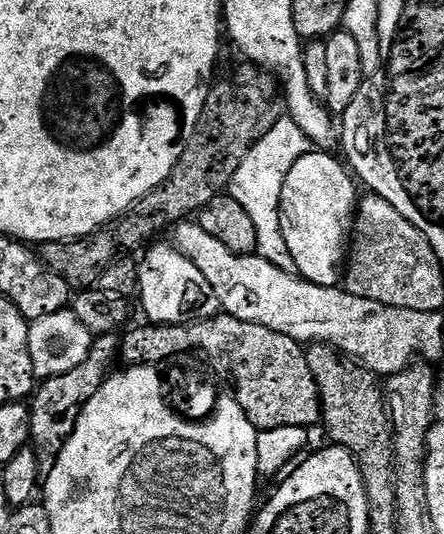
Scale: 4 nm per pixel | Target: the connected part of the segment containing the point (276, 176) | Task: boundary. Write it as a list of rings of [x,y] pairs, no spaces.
[[[290,116],[281,117],[277,124],[273,124],[273,128],[269,128],[269,132],[265,132],[265,136],[261,136],[261,140],[257,140],[257,144],[245,156],[245,160],[241,160],[241,168],[233,172],[233,180],[229,187],[231,198],[237,200],[237,204],[241,204],[245,212],[249,212],[257,228],[258,257],[269,260],[269,264],[282,270],[291,270],[295,261],[281,232],[281,188],[285,188],[285,176],[289,168],[293,168],[293,164],[297,164],[301,156],[312,153],[312,150],[311,142],[305,136],[305,132],[297,128],[295,121]]]

